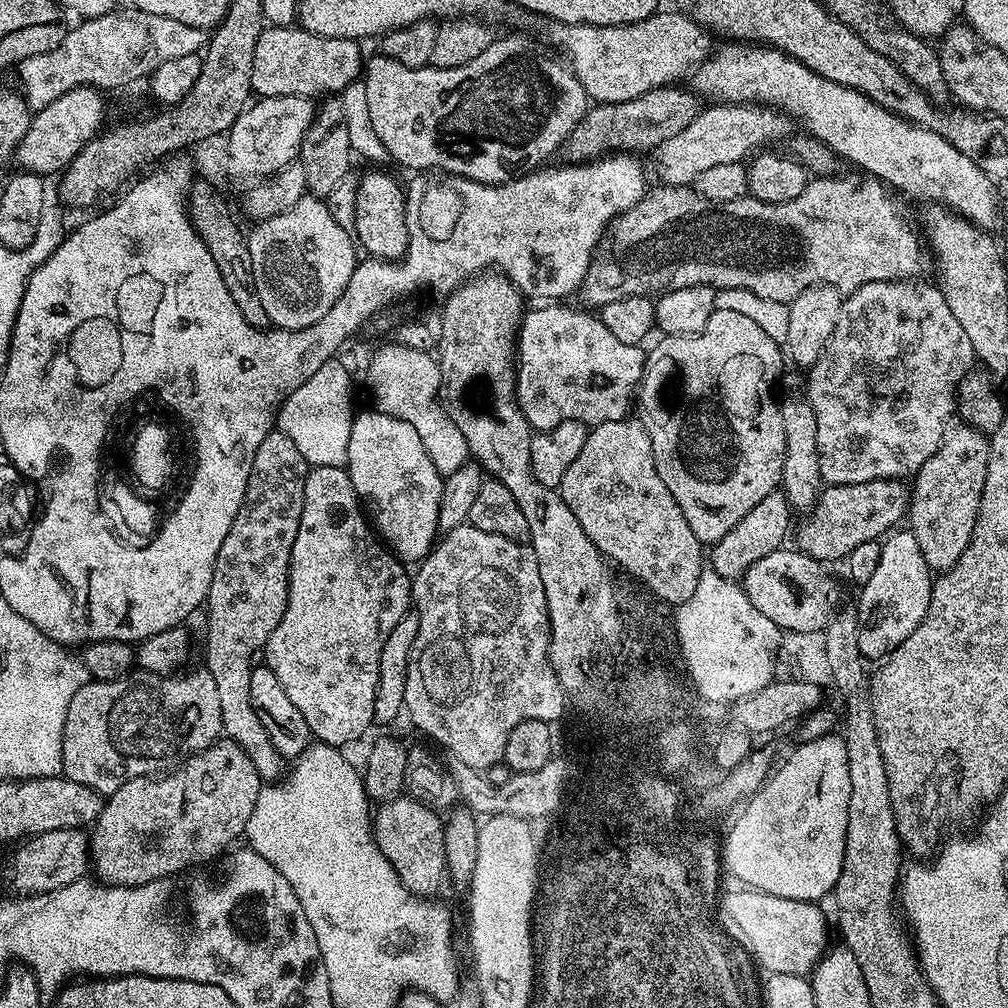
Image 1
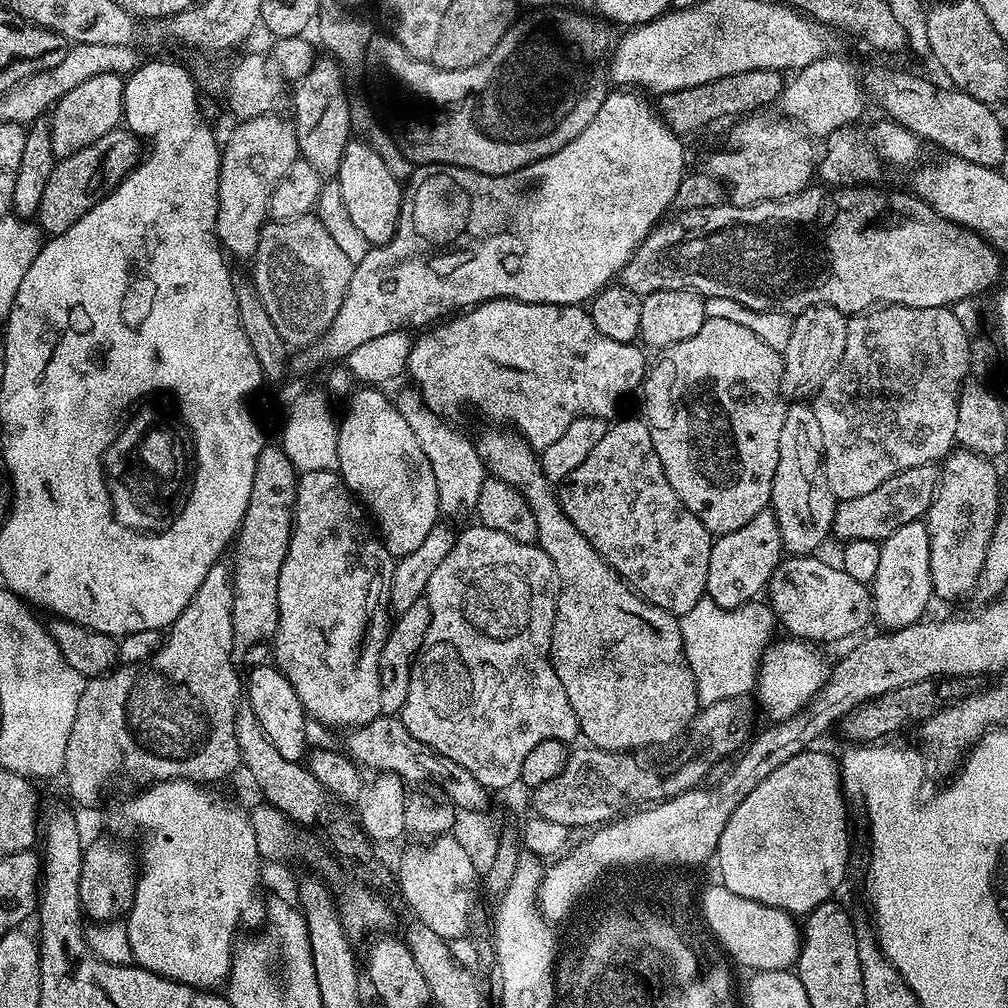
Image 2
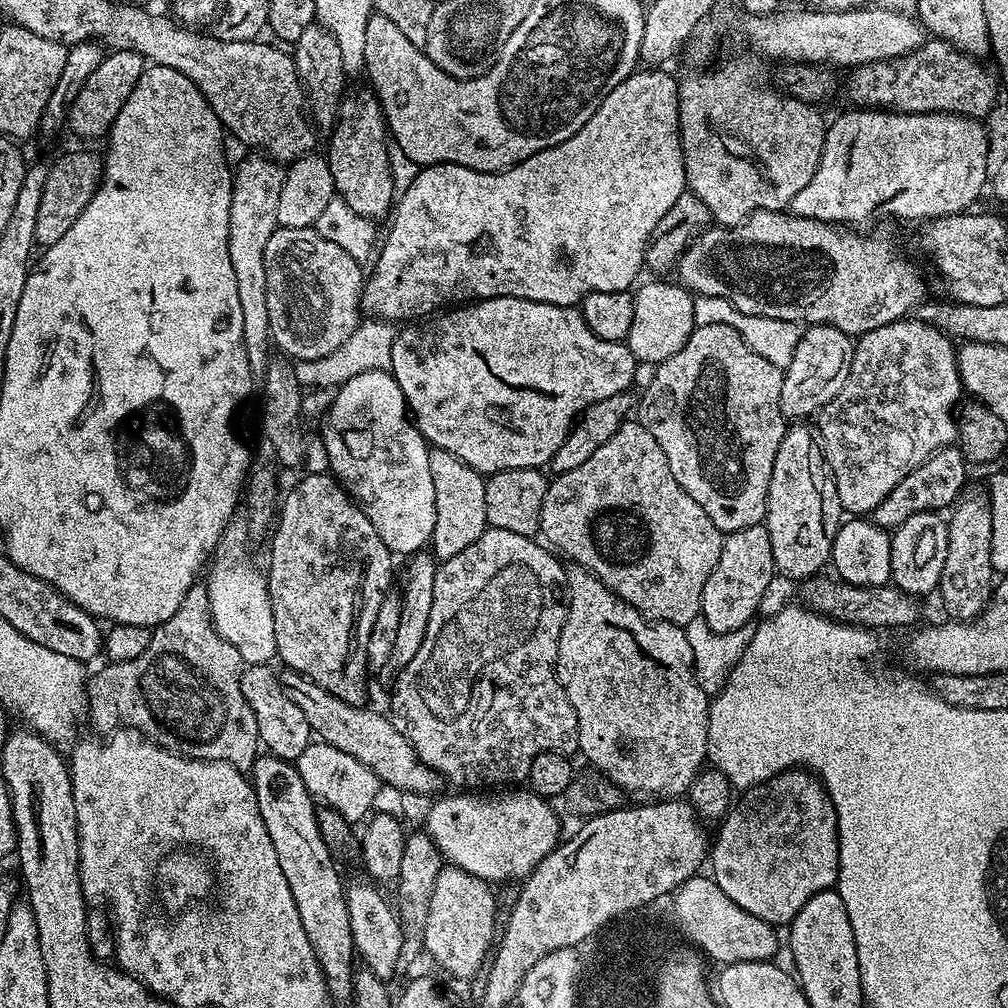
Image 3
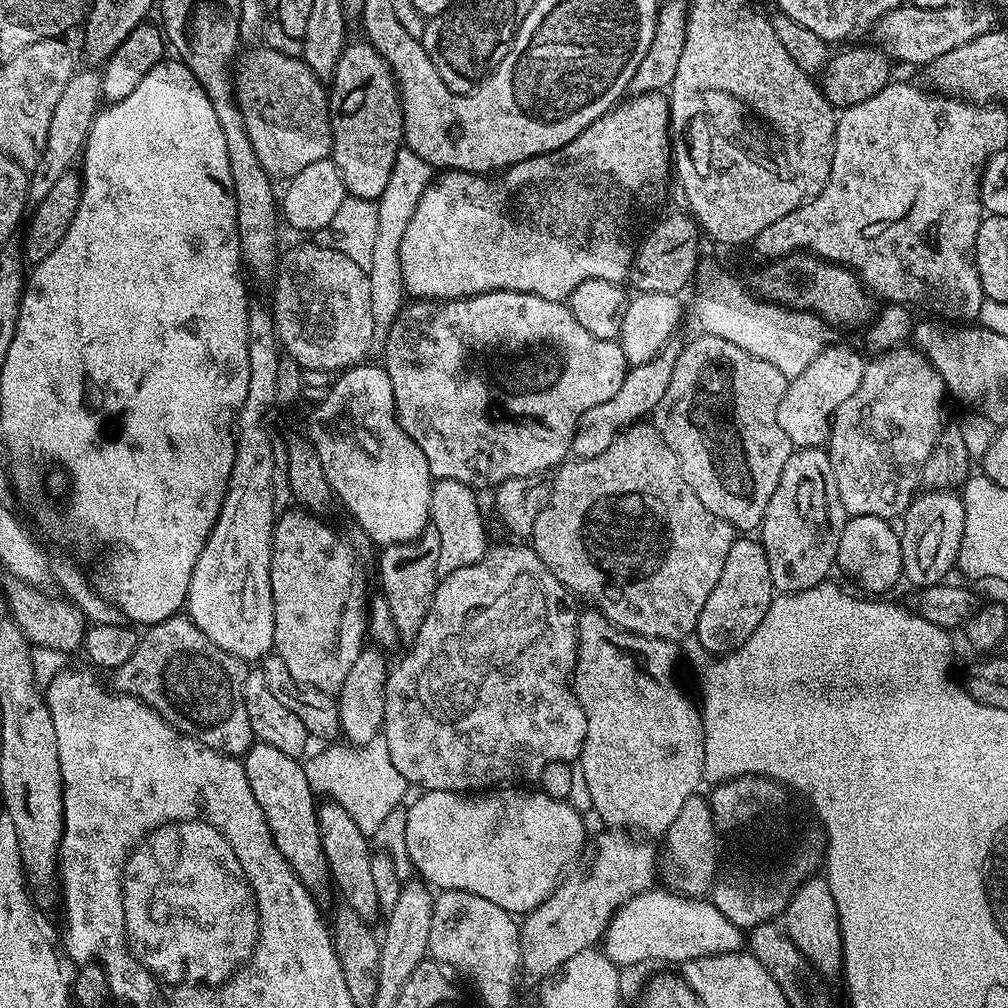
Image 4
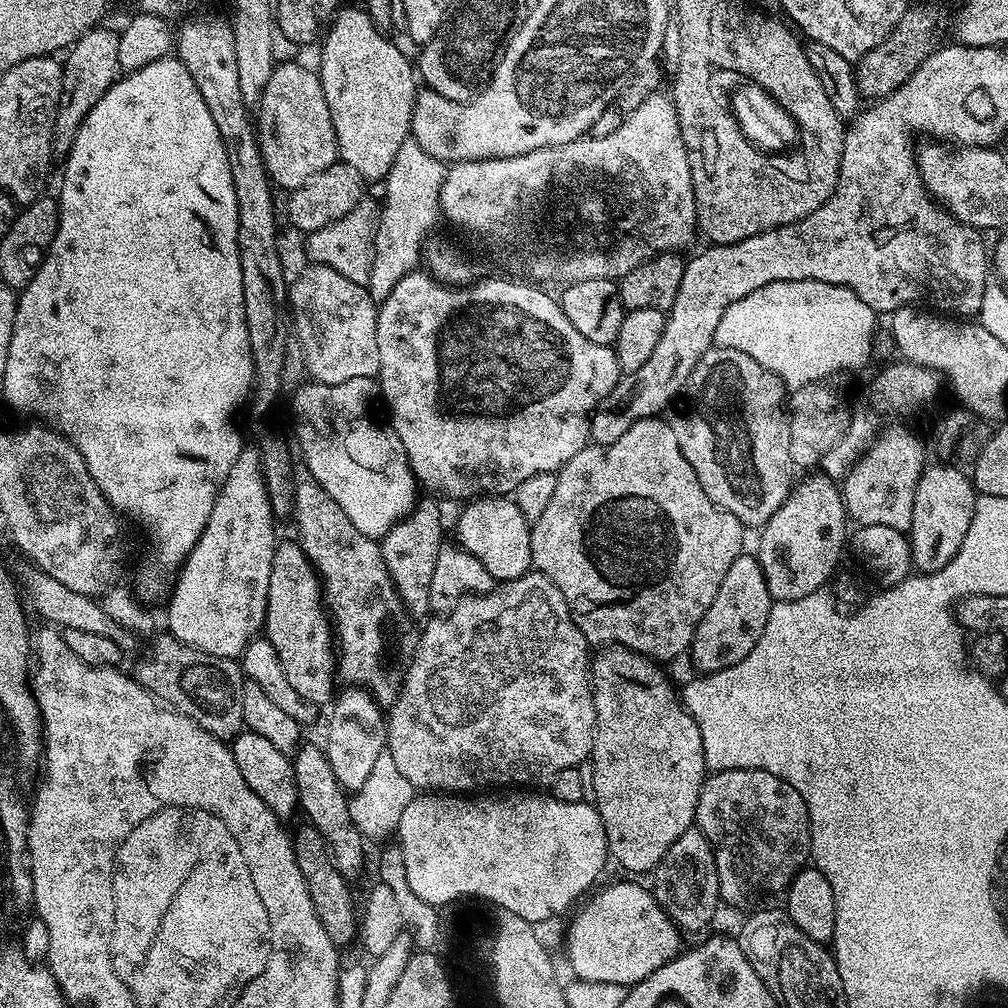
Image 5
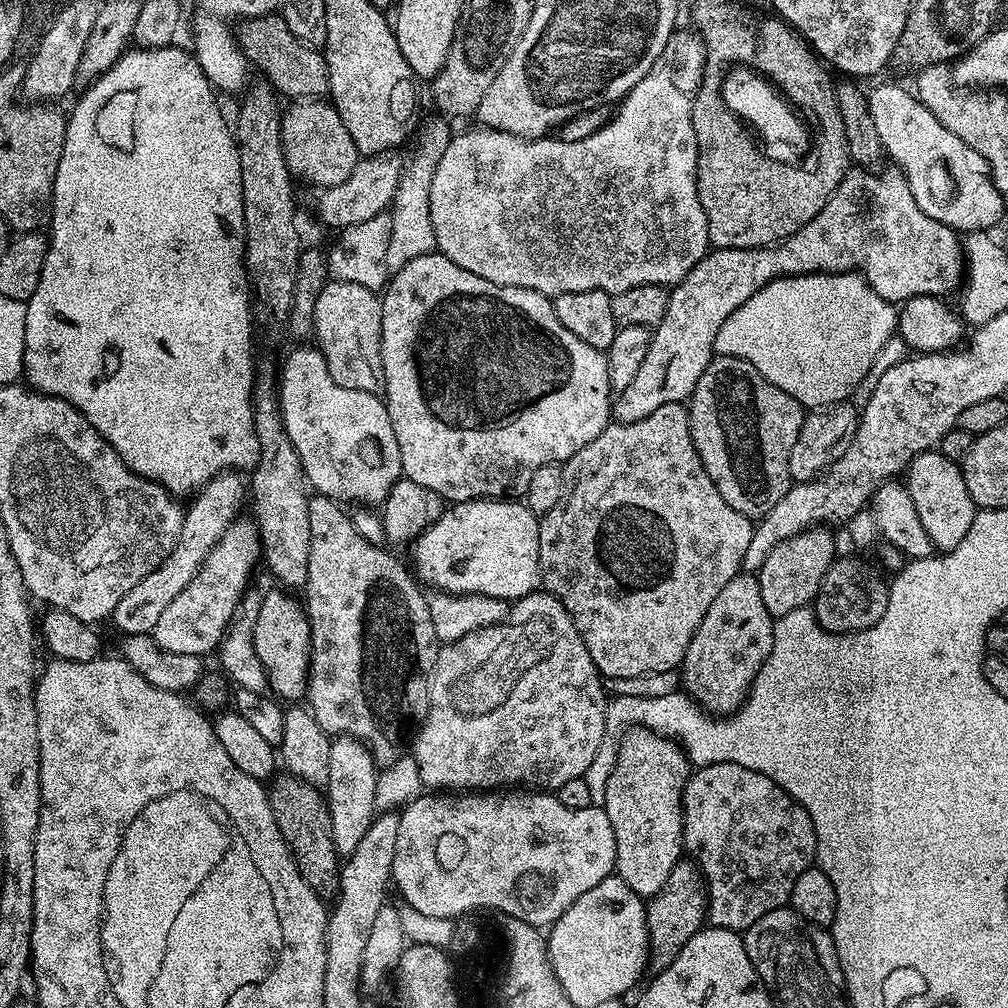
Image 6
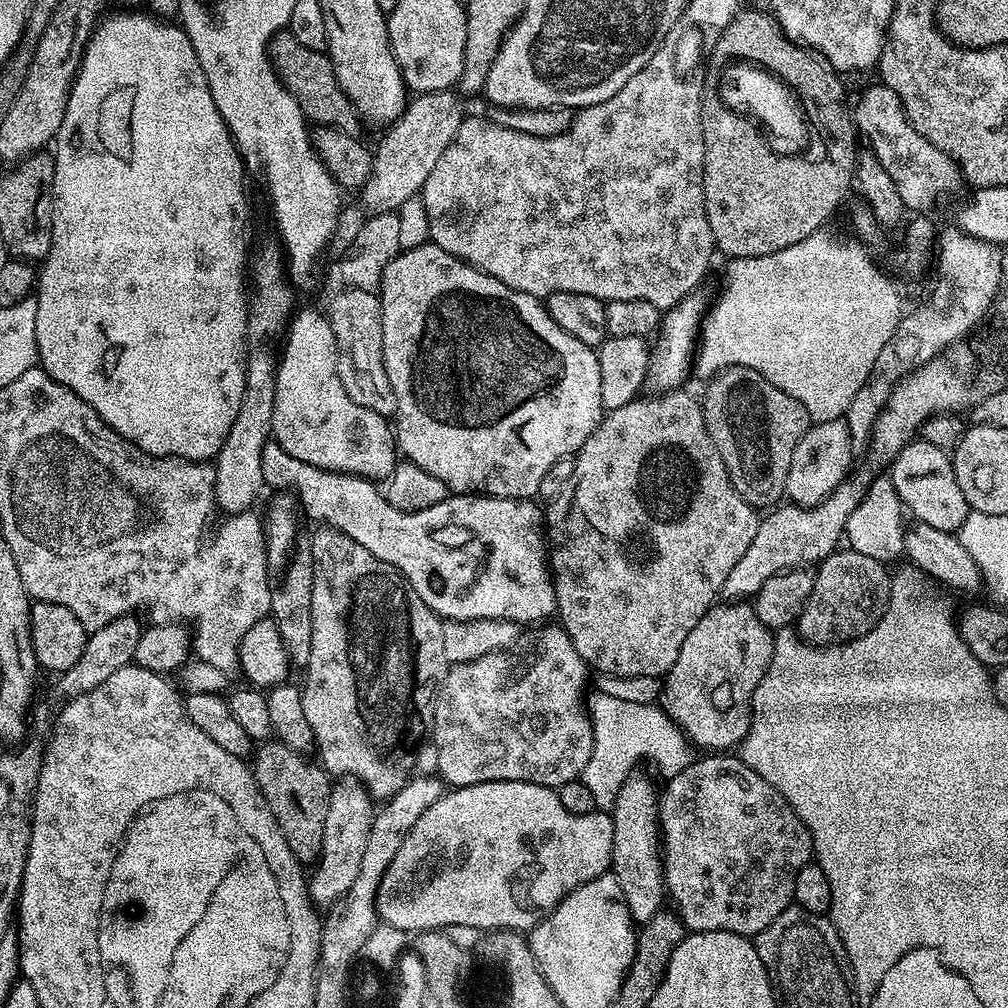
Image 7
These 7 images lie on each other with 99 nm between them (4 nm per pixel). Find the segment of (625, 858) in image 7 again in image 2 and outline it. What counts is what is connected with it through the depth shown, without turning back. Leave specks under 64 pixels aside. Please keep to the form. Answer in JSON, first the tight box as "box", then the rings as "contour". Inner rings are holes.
{"box":[475,427,698,753],"contour":[[[489,427],[489,432],[484,432],[480,437],[475,437],[476,452],[482,458],[485,469],[495,479],[502,480],[514,486],[514,490],[518,490],[522,494],[522,498],[526,498],[526,502],[530,506],[530,510],[534,514],[534,522],[538,526],[538,534],[536,535],[536,544],[550,558],[550,562],[556,571],[558,581],[558,591],[556,593],[556,617],[554,618],[554,630],[552,631],[552,665],[554,666],[554,674],[558,674],[558,682],[562,682],[562,687],[566,689],[566,698],[570,698],[570,706],[574,706],[574,714],[580,723],[580,736],[583,737],[591,747],[601,748],[607,752],[631,752],[639,753],[639,748],[648,748],[651,744],[668,744],[671,740],[679,741],[681,737],[687,733],[692,720],[696,717],[698,711],[698,701],[696,699],[695,678],[688,664],[684,659],[683,640],[680,634],[680,622],[672,613],[662,610],[658,606],[649,604],[643,600],[637,592],[625,584],[623,578],[618,575],[603,558],[597,554],[588,539],[584,537],[582,532],[568,518],[560,505],[560,497],[557,489],[548,481],[546,474],[540,469],[540,458],[535,449],[532,449],[524,437],[512,430],[501,430],[499,427]]]}

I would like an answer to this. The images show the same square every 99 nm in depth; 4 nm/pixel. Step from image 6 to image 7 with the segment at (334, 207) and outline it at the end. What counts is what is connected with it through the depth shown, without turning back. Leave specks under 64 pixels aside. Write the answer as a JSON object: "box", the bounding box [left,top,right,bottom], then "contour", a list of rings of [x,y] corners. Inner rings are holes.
{"box":[359,90,466,213],"contour":[[[449,90],[421,92],[409,99],[403,114],[385,131],[388,133],[381,138],[380,145],[375,145],[372,173],[359,189],[359,199],[369,213],[396,212],[402,202],[417,199],[423,193],[426,178],[430,178],[434,166],[438,166],[438,158],[442,158],[446,148],[454,142],[466,118],[459,98],[455,91]]]}

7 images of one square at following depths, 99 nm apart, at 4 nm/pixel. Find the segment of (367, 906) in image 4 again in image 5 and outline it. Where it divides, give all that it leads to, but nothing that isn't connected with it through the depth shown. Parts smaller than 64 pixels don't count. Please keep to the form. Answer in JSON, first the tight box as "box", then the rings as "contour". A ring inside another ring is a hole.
{"box":[291,743,366,882],"contour":[[[319,743],[307,744],[297,748],[291,757],[294,766],[294,782],[300,799],[299,811],[305,812],[308,815],[305,816],[307,823],[317,828],[322,834],[332,855],[334,866],[338,866],[340,873],[350,882],[356,882],[360,871],[364,868],[366,839],[351,818],[349,797],[344,787],[338,782],[338,778],[334,778],[334,766],[330,766],[323,747]]]}

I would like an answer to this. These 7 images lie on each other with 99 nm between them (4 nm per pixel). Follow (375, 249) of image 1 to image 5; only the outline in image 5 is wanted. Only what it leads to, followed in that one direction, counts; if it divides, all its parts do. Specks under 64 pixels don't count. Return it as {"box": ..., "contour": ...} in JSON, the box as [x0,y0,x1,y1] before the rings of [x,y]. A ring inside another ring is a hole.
{"box":[318,7,418,181],"contour":[[[341,7],[327,28],[319,45],[318,75],[322,82],[322,94],[326,94],[326,106],[330,106],[330,122],[334,122],[339,159],[355,170],[361,180],[383,181],[390,166],[394,166],[394,154],[398,154],[402,142],[409,139],[412,131],[412,107],[418,91],[418,76],[414,71],[413,61],[411,64],[404,57],[403,50],[388,37],[387,31],[377,27],[363,7]]]}

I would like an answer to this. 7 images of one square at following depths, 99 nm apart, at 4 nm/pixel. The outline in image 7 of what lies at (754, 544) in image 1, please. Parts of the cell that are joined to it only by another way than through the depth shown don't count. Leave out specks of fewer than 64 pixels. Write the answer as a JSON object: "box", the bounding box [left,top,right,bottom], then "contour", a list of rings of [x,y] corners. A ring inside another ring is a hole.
{"box":[662,602,773,752],"contour":[[[748,602],[717,603],[690,630],[674,666],[662,677],[662,707],[697,749],[724,752],[744,743],[752,725],[754,690],[758,690],[758,682],[762,682],[770,666],[773,643],[773,629],[758,622],[756,609]]]}

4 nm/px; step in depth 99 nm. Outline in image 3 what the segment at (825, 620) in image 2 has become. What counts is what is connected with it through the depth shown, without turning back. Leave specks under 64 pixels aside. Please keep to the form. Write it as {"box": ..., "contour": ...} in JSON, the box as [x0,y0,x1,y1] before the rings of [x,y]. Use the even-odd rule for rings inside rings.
{"box":[803,574,921,630],"contour":[[[817,574],[803,581],[803,599],[812,611],[819,612],[822,616],[831,616],[833,620],[840,620],[844,624],[858,624],[861,628],[874,630],[904,628],[907,624],[917,623],[915,620],[920,616],[921,601],[901,588],[891,583],[883,584],[880,588],[859,588],[831,575],[824,575]]]}

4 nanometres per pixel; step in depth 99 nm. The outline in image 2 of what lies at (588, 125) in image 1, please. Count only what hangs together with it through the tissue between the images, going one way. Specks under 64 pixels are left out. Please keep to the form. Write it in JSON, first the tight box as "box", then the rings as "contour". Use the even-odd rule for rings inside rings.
{"box":[658,70,786,138],"contour":[[[746,70],[742,74],[730,74],[702,86],[690,86],[686,90],[674,90],[659,97],[658,111],[664,125],[677,136],[688,138],[691,132],[712,124],[715,120],[724,120],[727,116],[740,118],[745,114],[756,114],[767,106],[775,105],[786,83],[785,77],[774,70]]]}

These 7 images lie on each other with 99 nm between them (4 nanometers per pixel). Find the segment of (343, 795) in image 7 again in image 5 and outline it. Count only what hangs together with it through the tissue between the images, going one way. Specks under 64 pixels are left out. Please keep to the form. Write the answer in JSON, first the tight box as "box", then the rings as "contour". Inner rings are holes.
{"box":[323,686,388,793],"contour":[[[348,686],[345,692],[335,697],[331,705],[332,717],[328,720],[328,741],[323,741],[324,753],[330,766],[334,766],[334,778],[349,793],[359,791],[370,777],[374,762],[388,743],[388,722],[386,712],[377,704],[376,697],[359,686]]]}

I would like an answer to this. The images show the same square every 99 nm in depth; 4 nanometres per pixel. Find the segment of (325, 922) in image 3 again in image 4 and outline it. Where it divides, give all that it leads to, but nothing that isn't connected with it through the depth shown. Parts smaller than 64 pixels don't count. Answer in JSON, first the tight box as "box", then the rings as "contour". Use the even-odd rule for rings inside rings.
{"box":[242,742,330,894],"contour":[[[259,742],[253,743],[244,753],[242,763],[250,790],[254,790],[258,806],[262,806],[270,834],[282,858],[286,858],[296,877],[308,887],[309,892],[320,894],[324,887],[329,887],[330,877],[318,830],[318,800],[307,782],[303,763],[295,756],[282,754],[282,750],[275,746]]]}

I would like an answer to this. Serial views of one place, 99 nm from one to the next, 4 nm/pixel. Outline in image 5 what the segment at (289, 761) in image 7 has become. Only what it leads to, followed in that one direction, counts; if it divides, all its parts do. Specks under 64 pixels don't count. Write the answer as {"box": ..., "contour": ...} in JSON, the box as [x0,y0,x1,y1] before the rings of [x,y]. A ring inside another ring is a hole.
{"box":[291,822,358,950],"contour":[[[307,822],[301,824],[301,828],[297,832],[291,833],[292,849],[296,855],[298,870],[302,870],[302,878],[306,878],[306,890],[310,890],[310,902],[314,902],[314,914],[318,914],[318,918],[324,923],[324,929],[330,938],[330,942],[334,942],[337,949],[344,950],[344,947],[351,940],[353,943],[358,936],[358,900],[356,904],[355,898],[352,897],[353,885],[340,873],[338,866],[334,866],[332,855],[320,831]]]}

